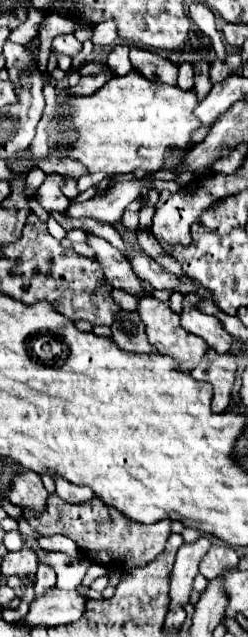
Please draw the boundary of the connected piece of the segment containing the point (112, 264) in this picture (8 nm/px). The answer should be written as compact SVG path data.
M89 235L87 245L95 251L95 257L101 263L109 285L123 289L123 291L137 295L137 297L145 295L137 273L133 271L129 259L119 249L115 249L111 243L107 243L105 239L95 237L95 235Z

